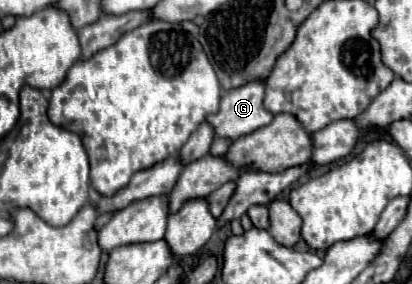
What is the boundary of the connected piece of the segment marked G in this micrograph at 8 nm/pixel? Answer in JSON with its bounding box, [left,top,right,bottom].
[206,80,274,140]

